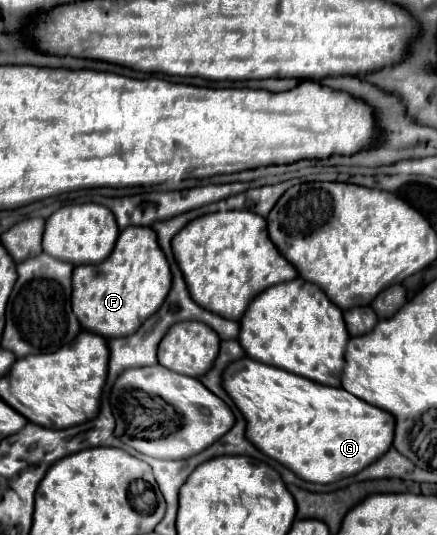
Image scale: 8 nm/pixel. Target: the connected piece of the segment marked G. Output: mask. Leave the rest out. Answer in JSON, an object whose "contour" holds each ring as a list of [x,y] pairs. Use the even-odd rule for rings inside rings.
{"contour":[[[250,357],[232,361],[224,371],[222,385],[248,423],[246,437],[250,437],[250,441],[264,455],[276,459],[304,481],[324,485],[324,483],[334,483],[338,479],[350,477],[362,471],[364,467],[372,465],[392,447],[394,427],[396,427],[394,415],[390,415],[380,407],[368,405],[366,401],[360,401],[358,397],[354,397],[344,389],[318,385],[306,377],[288,373],[278,367],[270,367],[266,363],[258,363]]]}

